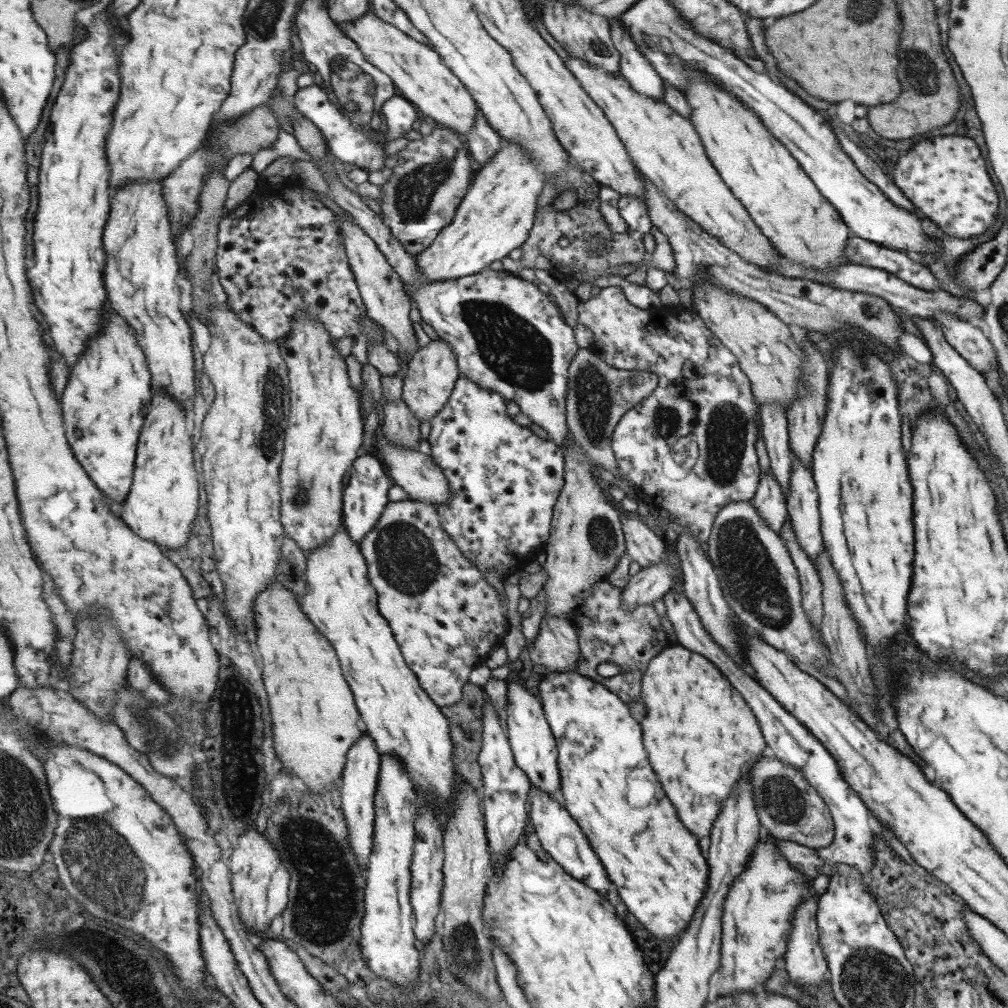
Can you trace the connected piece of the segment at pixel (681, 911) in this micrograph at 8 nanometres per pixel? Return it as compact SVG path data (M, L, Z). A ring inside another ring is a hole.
M547 671L538 688L545 714L556 735L564 808L591 841L627 910L656 940L674 941L687 928L705 892L708 866L699 851L697 838L683 828L651 772L641 746L639 724L629 716L618 694L587 675Z

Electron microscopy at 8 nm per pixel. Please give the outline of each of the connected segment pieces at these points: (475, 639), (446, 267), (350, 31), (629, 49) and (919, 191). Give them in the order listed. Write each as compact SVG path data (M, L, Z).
M405 499L402 501L391 501L388 508L385 509L385 514L382 514L380 521L375 525L375 528L367 534L361 544L364 557L368 562L369 574L371 575L372 585L377 588L377 594L380 594L379 607L381 614L389 621L389 626L392 626L393 632L396 635L397 642L400 643L401 650L404 653L405 660L408 665L416 671L417 678L420 679L420 685L428 691L429 696L442 708L453 709L455 705L463 698L464 686L469 682L469 676L473 672L473 668L487 660L488 655L496 646L502 643L503 638L509 632L510 620L509 602L501 598L499 590L494 588L485 580L484 572L471 562L465 556L464 550L453 540L453 537L445 530L441 524L440 514L436 505L423 504L422 501L415 499Z
M503 138L500 153L496 154L491 162L479 167L476 181L464 196L464 201L460 204L452 224L444 228L428 249L416 256L422 278L430 280L430 282L465 278L480 273L483 269L487 269L491 262L503 260L513 250L522 248L532 233L533 225L536 224L536 214L539 210L537 204L539 204L539 196L543 192L543 184L547 180L544 170L538 166L536 158L532 158L532 154L524 146Z
M373 8L366 16L337 26L359 45L371 64L377 65L394 80L399 93L413 103L422 115L430 116L443 127L456 130L467 138L478 119L480 107L468 87L431 45L423 44L381 20Z
M619 16L611 19L611 29L612 39L620 53L620 74L627 79L633 90L651 99L661 100L665 84L651 68L649 61L638 52L637 45L618 18Z
M937 136L931 140L917 142L911 150L897 158L895 168L890 171L893 184L905 194L905 198L921 210L925 218L929 218L941 233L955 238L969 238L980 235L986 228L991 228L997 218L997 194L985 170L985 160L979 156L979 148L971 138L961 136Z

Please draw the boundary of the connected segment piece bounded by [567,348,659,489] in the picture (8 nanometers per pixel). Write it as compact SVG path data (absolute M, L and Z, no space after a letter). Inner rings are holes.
M586 348L579 349L569 370L569 392L567 397L568 428L577 443L591 454L597 465L610 472L623 485L634 489L631 482L617 472L612 439L620 416L655 389L659 378L651 371L624 370L605 363L598 353Z

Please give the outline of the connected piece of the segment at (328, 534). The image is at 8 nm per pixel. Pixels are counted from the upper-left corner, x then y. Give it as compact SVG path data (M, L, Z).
M307 311L293 317L291 333L281 354L288 364L290 377L290 419L286 430L284 460L281 463L282 522L286 534L305 552L319 549L331 542L340 531L344 520L345 476L352 464L360 457L361 444L365 436L365 417L362 410L362 395L352 386L349 364L335 349L333 335L323 328L323 324L311 319Z

